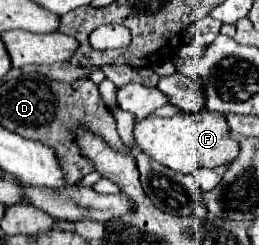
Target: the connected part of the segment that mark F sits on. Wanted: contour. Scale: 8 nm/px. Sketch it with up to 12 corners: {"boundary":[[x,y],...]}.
{"boundary":[[222,113],[146,117],[138,151],[178,173],[238,157]]}

